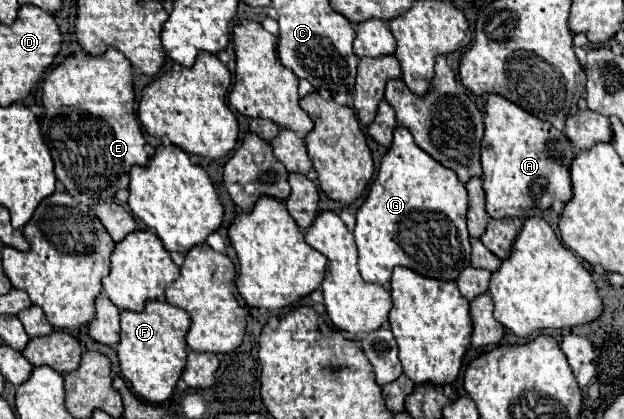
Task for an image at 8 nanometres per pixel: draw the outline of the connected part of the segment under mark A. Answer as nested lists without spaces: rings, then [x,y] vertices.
[[[493,93],[487,95],[483,123],[483,191],[487,199],[487,213],[493,219],[519,217],[521,209],[547,209],[553,199],[559,199],[561,203],[571,199],[569,165],[577,149],[569,143],[569,139],[565,139],[563,131]]]

